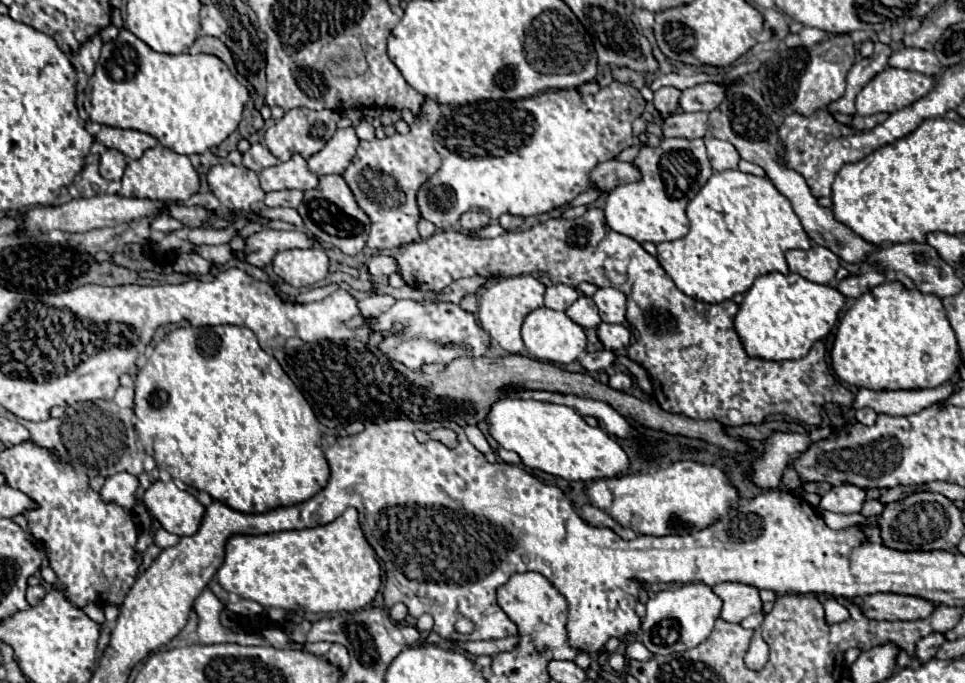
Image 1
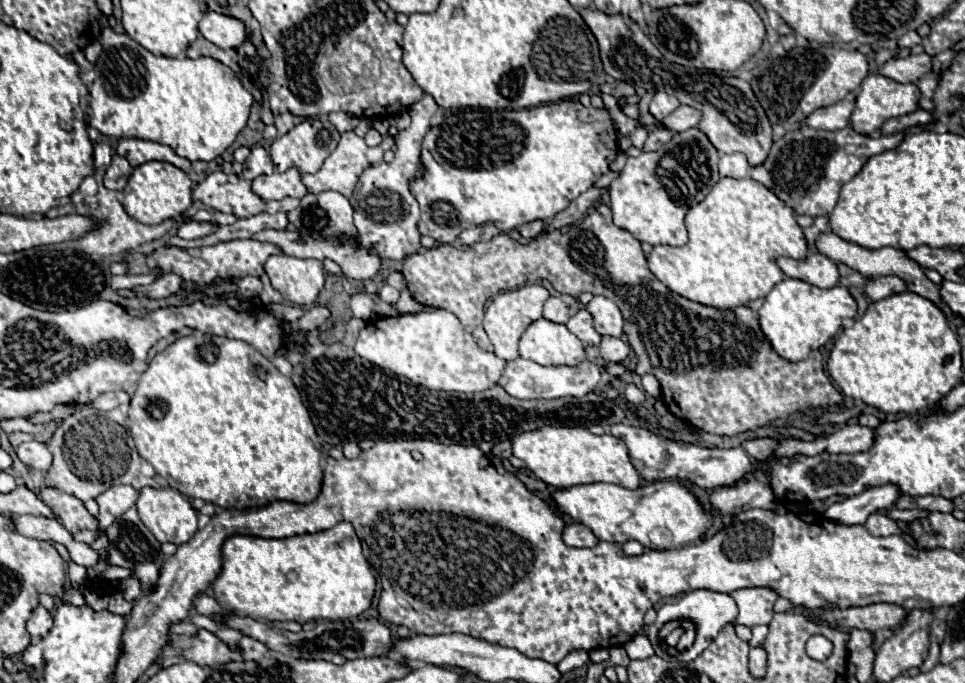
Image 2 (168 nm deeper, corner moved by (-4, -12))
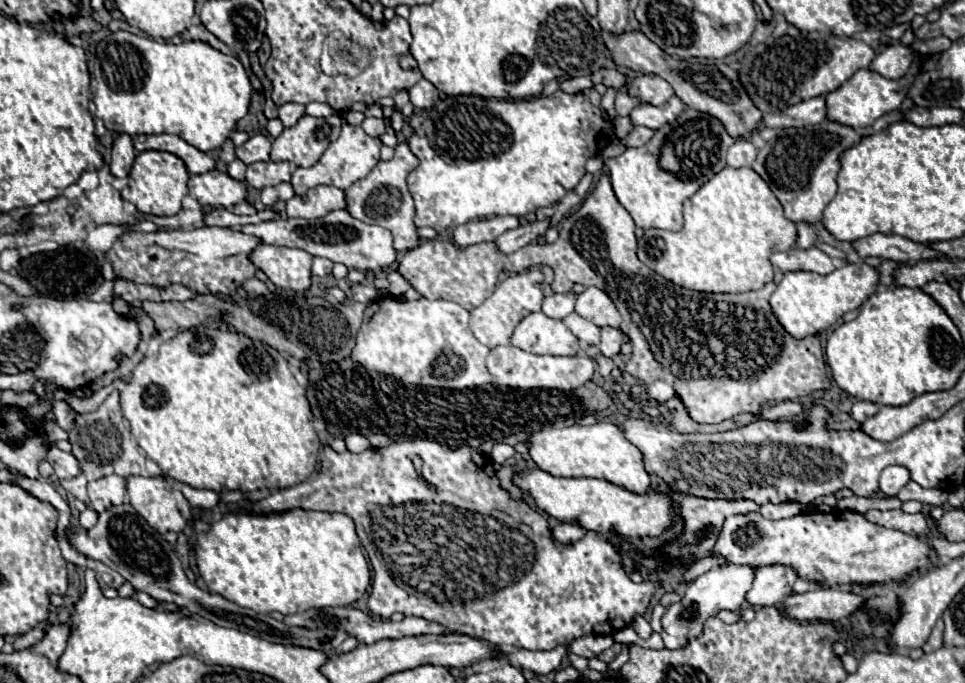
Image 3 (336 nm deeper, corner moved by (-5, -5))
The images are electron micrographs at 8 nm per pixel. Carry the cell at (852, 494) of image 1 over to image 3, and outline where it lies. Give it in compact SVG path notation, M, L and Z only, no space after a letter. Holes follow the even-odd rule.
M892 465L886 467L880 475L880 493L888 495L888 497L896 497L896 493L910 481L910 473L908 469L900 467L900 465Z

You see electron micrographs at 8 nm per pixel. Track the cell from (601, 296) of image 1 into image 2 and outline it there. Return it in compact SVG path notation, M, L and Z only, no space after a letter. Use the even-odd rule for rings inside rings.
M593 296L593 300L585 304L585 310L593 316L593 328L601 336L607 334L619 338L623 334L623 316L613 300L605 296Z

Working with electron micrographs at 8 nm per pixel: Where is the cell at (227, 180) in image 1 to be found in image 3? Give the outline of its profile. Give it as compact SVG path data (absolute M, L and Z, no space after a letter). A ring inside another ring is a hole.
M212 169L202 175L192 175L188 181L188 189L190 197L194 197L200 205L210 207L230 209L236 203L248 199L248 187L218 169Z

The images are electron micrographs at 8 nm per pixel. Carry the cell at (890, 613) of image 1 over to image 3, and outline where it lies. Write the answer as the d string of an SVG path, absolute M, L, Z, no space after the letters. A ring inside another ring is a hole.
M818 587L784 599L786 615L798 621L842 621L856 613L860 605L864 605L864 595L830 587Z

